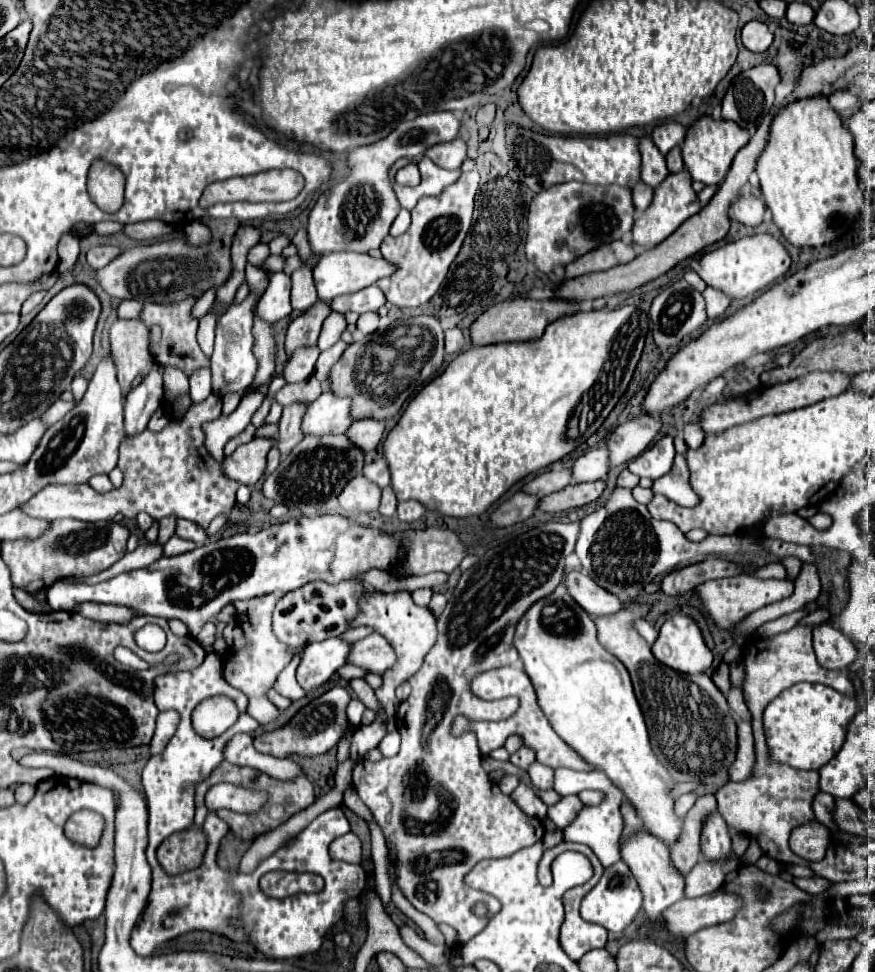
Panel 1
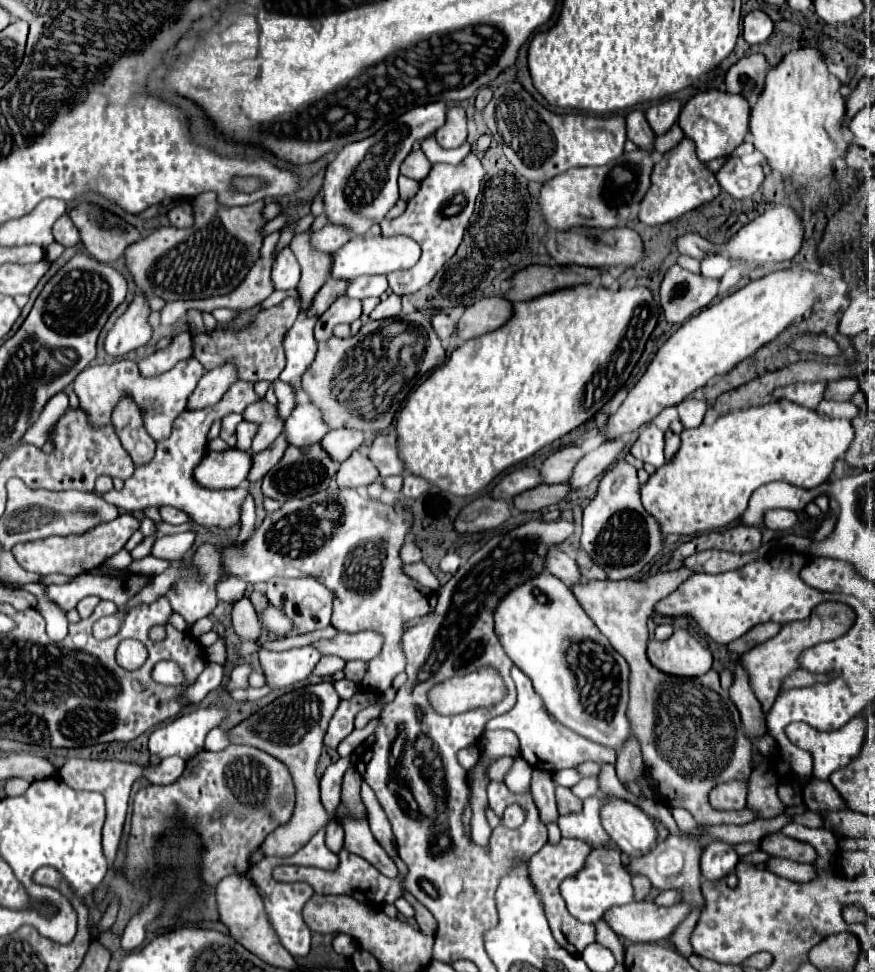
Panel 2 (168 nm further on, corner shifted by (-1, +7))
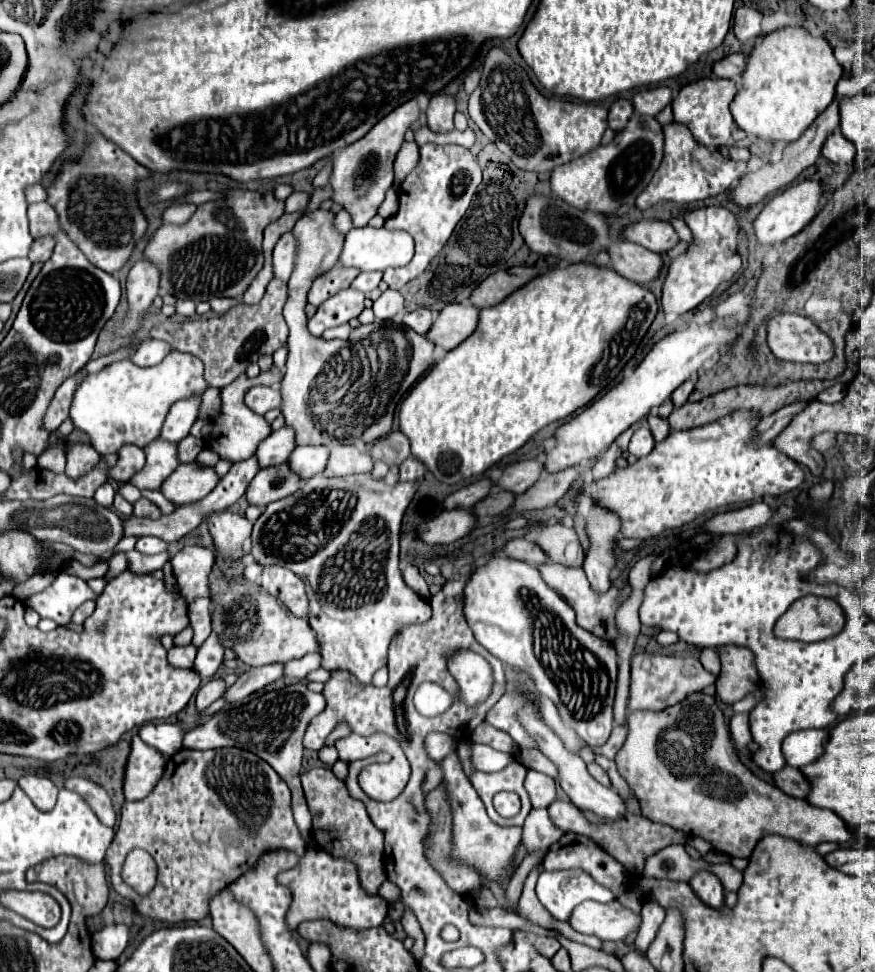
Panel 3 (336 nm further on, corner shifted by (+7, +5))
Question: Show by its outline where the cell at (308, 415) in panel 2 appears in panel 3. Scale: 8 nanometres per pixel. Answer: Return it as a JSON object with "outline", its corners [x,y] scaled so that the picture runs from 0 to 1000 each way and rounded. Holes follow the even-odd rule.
{"outline":[[[326,437],[317,443],[312,443],[305,454],[301,454],[294,460],[294,472],[298,476],[298,480],[307,480],[307,478],[319,478],[326,476],[330,472],[330,468],[337,462],[337,441],[333,441],[333,437]]]}

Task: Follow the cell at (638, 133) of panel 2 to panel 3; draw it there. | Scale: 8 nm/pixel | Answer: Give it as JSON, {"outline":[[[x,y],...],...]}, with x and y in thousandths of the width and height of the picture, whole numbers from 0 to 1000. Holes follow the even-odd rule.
{"outline":[[[705,102],[701,108],[698,108],[698,112],[696,112],[696,131],[703,135],[703,137],[707,137],[714,129],[717,129],[717,124],[719,124],[719,120],[723,120],[723,108],[721,108],[721,104],[717,104],[717,102]]]}

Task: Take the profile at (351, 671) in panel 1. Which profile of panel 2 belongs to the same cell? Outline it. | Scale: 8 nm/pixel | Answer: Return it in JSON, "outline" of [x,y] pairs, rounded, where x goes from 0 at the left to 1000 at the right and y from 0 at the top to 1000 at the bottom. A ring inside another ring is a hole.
{"outline":[[[369,674],[369,676],[365,678],[365,682],[360,684],[358,692],[365,694],[365,697],[376,697],[376,694],[381,694],[383,690],[390,690],[392,686],[394,686],[394,680],[392,680],[392,678],[387,678],[387,676],[383,676],[383,674]]]}

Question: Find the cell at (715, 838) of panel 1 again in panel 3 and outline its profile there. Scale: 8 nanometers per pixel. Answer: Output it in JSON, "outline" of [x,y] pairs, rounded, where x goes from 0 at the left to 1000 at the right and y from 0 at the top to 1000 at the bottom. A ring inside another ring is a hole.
{"outline":[[[797,896],[794,902],[787,906],[794,919],[799,919],[799,925],[806,927],[810,933],[826,933],[826,910],[822,902],[813,896]]]}

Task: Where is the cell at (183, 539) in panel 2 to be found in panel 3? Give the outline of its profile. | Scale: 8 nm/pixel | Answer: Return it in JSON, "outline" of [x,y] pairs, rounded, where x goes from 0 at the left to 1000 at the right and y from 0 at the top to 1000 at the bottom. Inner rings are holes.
{"outline":[[[147,567],[145,569],[145,575],[147,575],[147,585],[152,590],[173,590],[173,587],[179,587],[179,585],[186,585],[186,581],[193,577],[193,569],[186,567],[186,569],[179,569],[179,571],[166,571],[166,569],[159,569],[159,567]]]}

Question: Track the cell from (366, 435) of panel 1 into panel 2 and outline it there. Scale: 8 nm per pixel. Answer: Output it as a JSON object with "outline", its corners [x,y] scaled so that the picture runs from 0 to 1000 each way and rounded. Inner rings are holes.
{"outline":[[[383,441],[383,443],[376,443],[365,454],[365,458],[383,476],[392,476],[401,468],[401,464],[406,464],[408,460],[415,458],[415,454],[417,454],[417,450],[410,443]]]}

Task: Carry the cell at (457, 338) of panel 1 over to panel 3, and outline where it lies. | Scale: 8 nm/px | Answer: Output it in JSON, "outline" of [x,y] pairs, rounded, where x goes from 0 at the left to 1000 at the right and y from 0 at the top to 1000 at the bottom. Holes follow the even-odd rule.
{"outline":[[[474,318],[461,326],[461,332],[479,345],[486,345],[495,334],[495,322],[490,318]]]}

